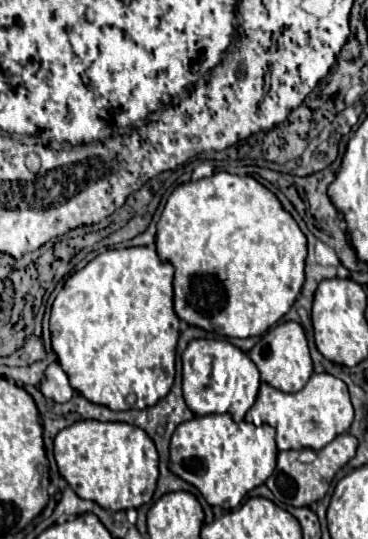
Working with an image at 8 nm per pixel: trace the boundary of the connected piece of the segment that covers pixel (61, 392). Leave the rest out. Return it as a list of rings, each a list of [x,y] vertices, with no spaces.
[[[57,362],[47,366],[39,388],[41,388],[43,396],[51,398],[53,402],[67,402],[73,396],[73,388],[69,386],[67,374],[63,372],[63,368]]]

